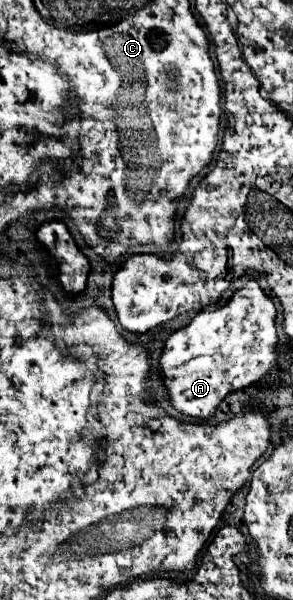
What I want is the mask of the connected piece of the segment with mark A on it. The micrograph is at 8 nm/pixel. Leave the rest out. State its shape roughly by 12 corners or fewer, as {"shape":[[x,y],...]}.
{"shape":[[257,280],[167,338],[173,408],[215,418],[277,360]]}

